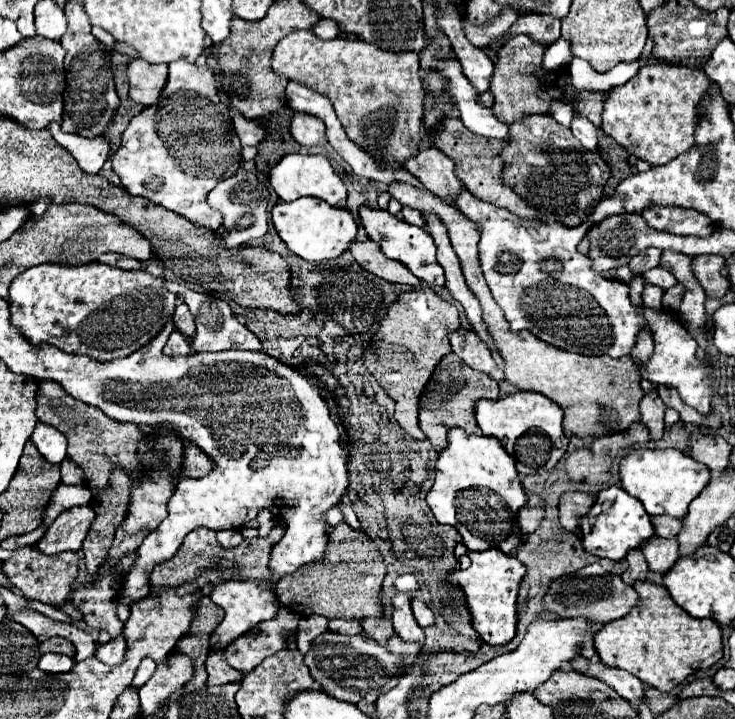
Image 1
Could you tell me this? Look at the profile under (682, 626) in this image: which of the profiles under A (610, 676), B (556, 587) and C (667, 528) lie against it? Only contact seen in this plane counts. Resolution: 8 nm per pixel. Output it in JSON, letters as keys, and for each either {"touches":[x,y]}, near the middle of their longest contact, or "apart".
{"A":{"touches":[621,668]},"B":{"touches":[627,612]},"C":"apart"}

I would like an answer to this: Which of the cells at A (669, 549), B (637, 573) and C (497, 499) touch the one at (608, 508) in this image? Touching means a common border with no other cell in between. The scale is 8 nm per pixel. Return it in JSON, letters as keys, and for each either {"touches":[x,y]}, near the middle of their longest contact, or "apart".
{"A":{"touches":[646,539]},"B":{"touches":[629,550]},"C":"apart"}

